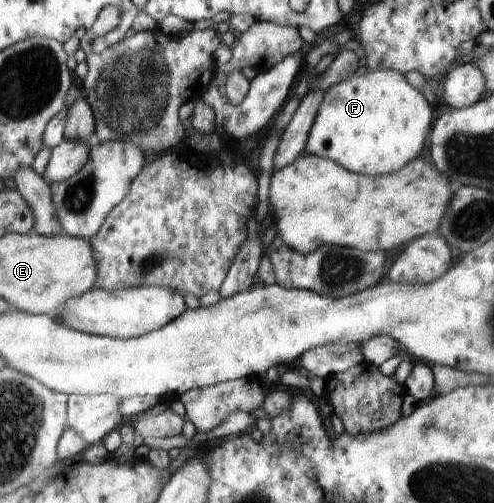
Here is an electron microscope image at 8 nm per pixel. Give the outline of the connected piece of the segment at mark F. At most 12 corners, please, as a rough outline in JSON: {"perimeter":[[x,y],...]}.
{"perimeter":[[395,70],[332,85],[305,153],[366,176],[421,155],[433,113]]}

